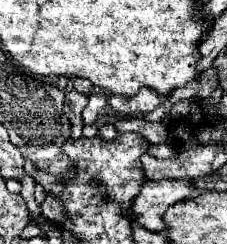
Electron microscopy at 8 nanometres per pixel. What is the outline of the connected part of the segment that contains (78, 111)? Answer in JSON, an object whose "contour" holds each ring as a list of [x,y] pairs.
{"contour":[[[76,90],[66,92],[66,98],[64,98],[64,114],[66,114],[66,118],[72,124],[72,138],[80,138],[82,136],[80,128],[84,126],[84,122],[82,122],[82,110],[86,106],[86,100],[88,98],[84,94],[76,92]]]}

